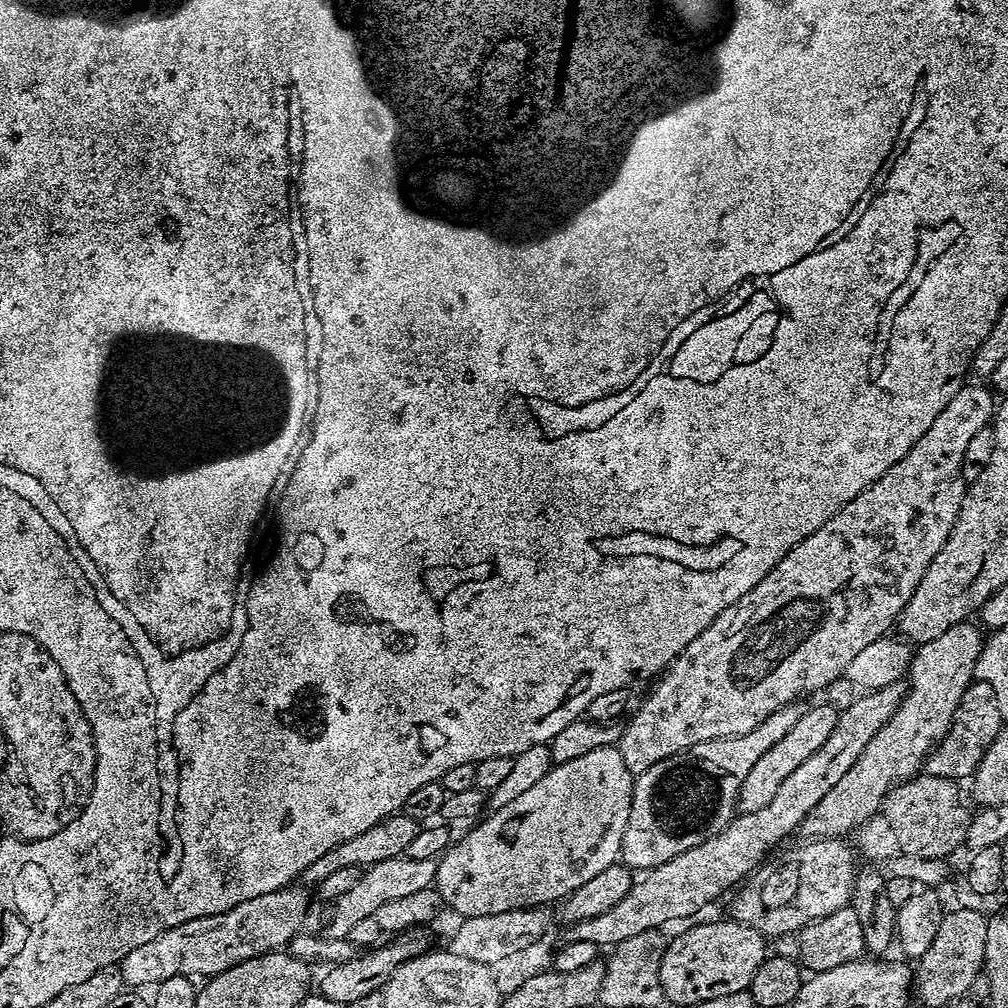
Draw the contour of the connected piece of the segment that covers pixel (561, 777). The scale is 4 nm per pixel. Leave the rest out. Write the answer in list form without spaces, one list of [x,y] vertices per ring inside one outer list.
[[[616,746],[590,750],[590,754],[582,754],[571,762],[555,765],[548,771],[546,778],[542,778],[542,782],[537,782],[533,788],[526,790],[526,794],[521,794],[518,798],[514,798],[514,802],[510,802],[510,806],[502,806],[489,811],[483,819],[469,827],[472,829],[457,844],[456,841],[449,843],[436,865],[434,887],[440,893],[441,901],[447,907],[449,904],[454,911],[460,912],[459,915],[461,917],[502,914],[502,910],[552,906],[557,902],[563,901],[564,897],[574,890],[578,890],[578,886],[582,886],[582,882],[587,882],[589,878],[594,878],[594,874],[598,874],[601,870],[606,870],[606,866],[617,863],[620,847],[622,846],[622,834],[626,834],[626,818],[630,818],[633,783],[634,774],[626,766],[626,762],[622,762],[622,754],[619,747]]]

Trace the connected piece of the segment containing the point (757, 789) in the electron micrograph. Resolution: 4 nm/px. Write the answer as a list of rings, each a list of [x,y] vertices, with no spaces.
[[[816,704],[813,708],[805,707],[800,719],[787,731],[786,736],[779,739],[770,750],[766,750],[766,754],[758,758],[754,770],[746,774],[746,782],[742,782],[742,788],[736,799],[737,809],[740,812],[749,812],[762,810],[762,806],[767,806],[774,798],[774,793],[782,787],[783,780],[802,762],[806,762],[806,758],[810,758],[810,754],[814,754],[814,750],[818,750],[822,742],[826,742],[839,717],[840,712],[828,704]]]

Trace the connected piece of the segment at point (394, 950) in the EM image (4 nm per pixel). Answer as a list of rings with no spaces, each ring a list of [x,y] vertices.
[[[427,927],[408,928],[404,932],[395,933],[389,939],[392,940],[389,944],[387,942],[381,943],[375,948],[354,954],[346,962],[331,965],[325,971],[328,973],[320,980],[319,995],[330,998],[330,1002],[342,1002],[346,1006],[350,1006],[354,1002],[358,1002],[358,998],[366,998],[366,994],[381,991],[384,983],[388,981],[389,976],[394,974],[394,970],[398,966],[402,966],[413,956],[422,956],[429,951],[428,931]]]

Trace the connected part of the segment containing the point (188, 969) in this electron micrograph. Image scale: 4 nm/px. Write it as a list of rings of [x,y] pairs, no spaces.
[[[289,886],[270,894],[258,894],[258,898],[238,902],[238,906],[222,914],[190,918],[190,922],[182,922],[182,926],[160,932],[158,938],[130,950],[130,954],[120,960],[120,980],[133,989],[144,990],[140,988],[147,984],[155,986],[175,976],[211,978],[230,970],[230,966],[238,966],[255,956],[291,945],[292,939],[303,929],[300,927],[308,916],[308,896],[310,900],[307,887],[296,887]]]

